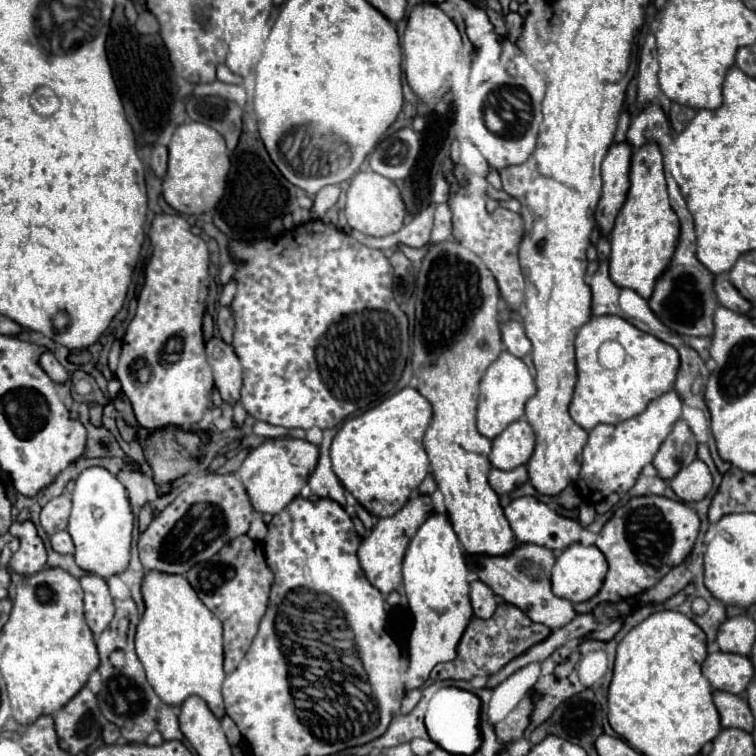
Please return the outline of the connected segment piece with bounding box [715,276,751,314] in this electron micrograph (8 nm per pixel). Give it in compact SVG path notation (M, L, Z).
M715 276L715 294L725 308L735 310L737 314L747 314L751 310L751 302L745 300L739 290L735 290L735 286L731 286L731 282L723 280L721 276Z

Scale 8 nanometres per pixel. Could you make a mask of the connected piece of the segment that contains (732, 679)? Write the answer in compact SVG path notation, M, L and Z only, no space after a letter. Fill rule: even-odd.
M715 652L703 662L703 674L715 690L741 694L753 678L753 666L747 656Z

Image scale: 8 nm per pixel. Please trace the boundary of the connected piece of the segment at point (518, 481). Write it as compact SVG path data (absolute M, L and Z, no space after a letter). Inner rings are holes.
M519 466L519 468L509 470L509 472L491 468L491 472L489 472L489 486L497 494L507 494L507 492L519 488L523 482L527 482L527 468L525 466Z

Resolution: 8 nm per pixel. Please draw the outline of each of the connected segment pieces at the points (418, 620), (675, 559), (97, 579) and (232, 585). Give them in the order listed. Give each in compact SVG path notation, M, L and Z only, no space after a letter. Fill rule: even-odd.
M435 512L421 524L405 552L403 578L409 608L415 618L409 638L409 668L405 674L405 690L409 692L421 688L437 664L455 658L459 638L473 618L469 604L469 568L447 516Z
M637 496L615 510L597 536L597 548L609 562L603 588L597 592L603 602L619 602L655 586L673 566L681 564L699 534L699 516L687 504L665 496Z
M87 574L81 578L81 588L85 592L85 618L95 636L99 636L107 624L113 620L115 608L109 588L101 576Z
M239 536L227 546L223 546L223 550L219 550L209 560L195 564L187 572L187 580L201 598L201 602L223 622L223 646L225 646L223 668L225 674L231 674L243 660L267 608L273 574L265 564L263 546L253 542L249 536Z

